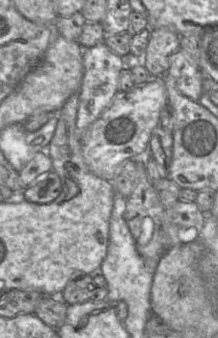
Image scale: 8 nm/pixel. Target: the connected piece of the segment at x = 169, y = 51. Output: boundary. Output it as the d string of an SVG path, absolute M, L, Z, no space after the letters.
M158 28L151 30L143 57L143 66L153 76L164 76L170 66L170 57L180 48L181 36L174 30Z

